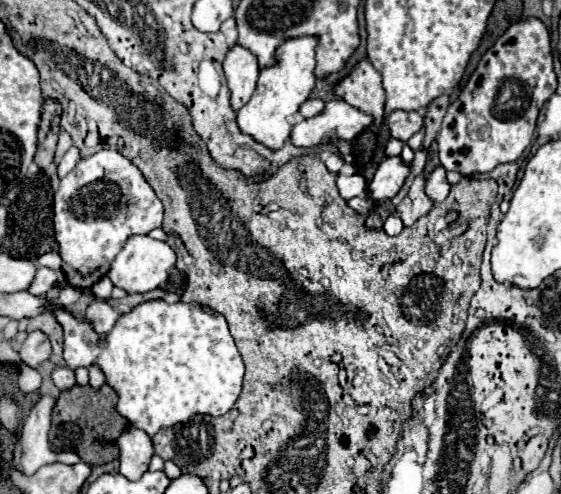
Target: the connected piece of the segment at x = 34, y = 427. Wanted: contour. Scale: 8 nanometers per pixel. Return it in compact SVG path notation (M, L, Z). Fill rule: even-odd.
M42 396L40 402L30 410L30 414L22 426L20 464L22 464L22 472L26 476L32 476L32 474L36 474L38 468L56 462L56 452L50 448L50 442L48 442L52 408L54 408L54 398Z

